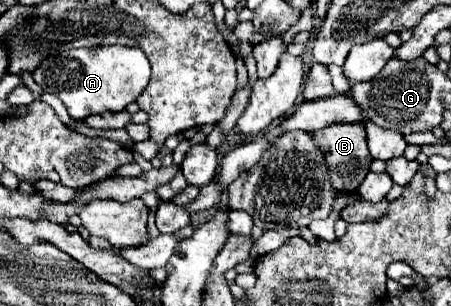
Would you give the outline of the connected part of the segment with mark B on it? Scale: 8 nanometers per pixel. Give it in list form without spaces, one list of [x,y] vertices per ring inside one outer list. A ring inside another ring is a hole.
[[[335,123],[329,127],[323,127],[321,131],[311,133],[313,141],[323,149],[323,157],[329,169],[329,177],[333,183],[333,189],[337,195],[345,193],[355,193],[365,175],[369,173],[369,165],[373,157],[369,155],[367,149],[367,139],[365,139],[365,127],[363,123]]]

